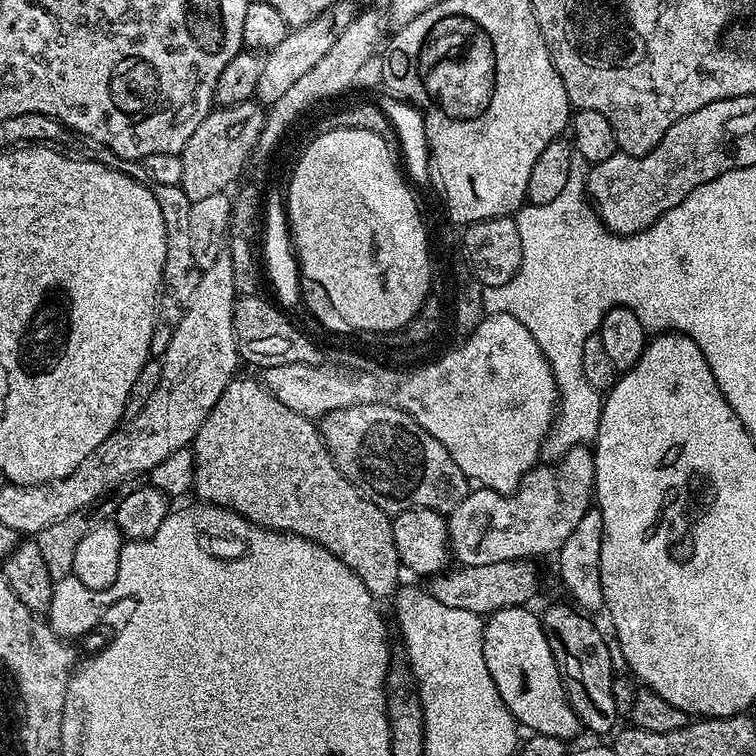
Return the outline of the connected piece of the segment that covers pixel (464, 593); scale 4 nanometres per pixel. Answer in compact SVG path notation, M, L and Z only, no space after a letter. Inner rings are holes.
M531 559L490 562L486 566L457 567L457 572L445 570L437 572L427 581L426 590L430 595L443 602L445 606L454 606L458 610L470 610L481 618L487 618L493 612L503 608L527 605L528 600L536 596L540 588L540 572Z

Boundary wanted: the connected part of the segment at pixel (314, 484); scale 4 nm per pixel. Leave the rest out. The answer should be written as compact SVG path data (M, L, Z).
M242 376L232 379L226 390L222 390L222 398L214 402L214 410L210 410L190 445L196 467L192 479L195 499L205 504L217 504L219 508L231 508L260 528L293 532L296 536L313 540L318 546L330 550L334 558L346 562L346 566L362 578L373 600L383 602L387 596L395 597L402 584L402 565L394 546L392 516L374 506L374 502L370 502L340 473L334 458L330 458L319 427L309 417L294 414L290 406L282 406L282 402L278 402L259 379Z

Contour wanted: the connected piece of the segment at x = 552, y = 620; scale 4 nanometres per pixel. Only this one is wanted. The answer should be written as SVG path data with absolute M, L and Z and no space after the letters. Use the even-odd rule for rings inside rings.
M568 602L552 604L542 612L546 641L553 651L554 662L557 663L558 674L564 683L564 692L568 695L572 713L587 731L589 728L592 732L611 733L618 724L612 689L612 652L608 649L603 634L587 619L591 620Z

